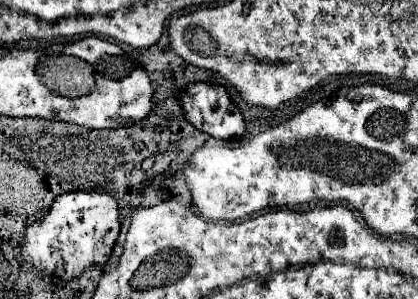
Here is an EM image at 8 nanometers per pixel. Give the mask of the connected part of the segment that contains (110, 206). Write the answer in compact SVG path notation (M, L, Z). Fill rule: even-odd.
M86 191L64 193L56 197L52 209L42 221L26 227L24 245L20 247L20 261L22 265L38 269L42 277L58 277L58 281L68 281L92 265L106 263L118 233L120 207L114 195Z

